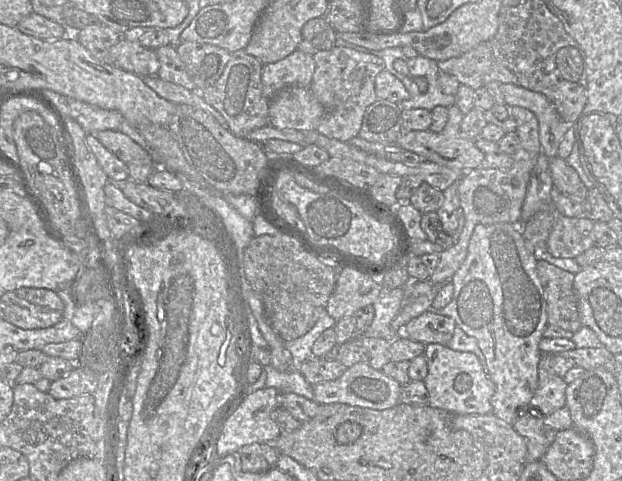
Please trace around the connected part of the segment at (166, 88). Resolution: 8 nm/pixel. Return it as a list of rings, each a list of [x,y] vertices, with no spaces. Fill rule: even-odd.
[[[157,75],[144,77],[145,84],[160,97],[175,105],[189,105],[209,113],[222,127],[227,128],[224,117],[201,97],[197,89],[188,90],[180,85],[164,81]]]

